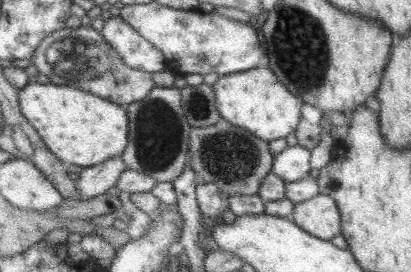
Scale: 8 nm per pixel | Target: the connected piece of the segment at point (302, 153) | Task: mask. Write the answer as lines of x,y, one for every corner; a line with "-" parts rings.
300,144
287,147
275,155
273,171
287,183
314,175
311,165
311,149

